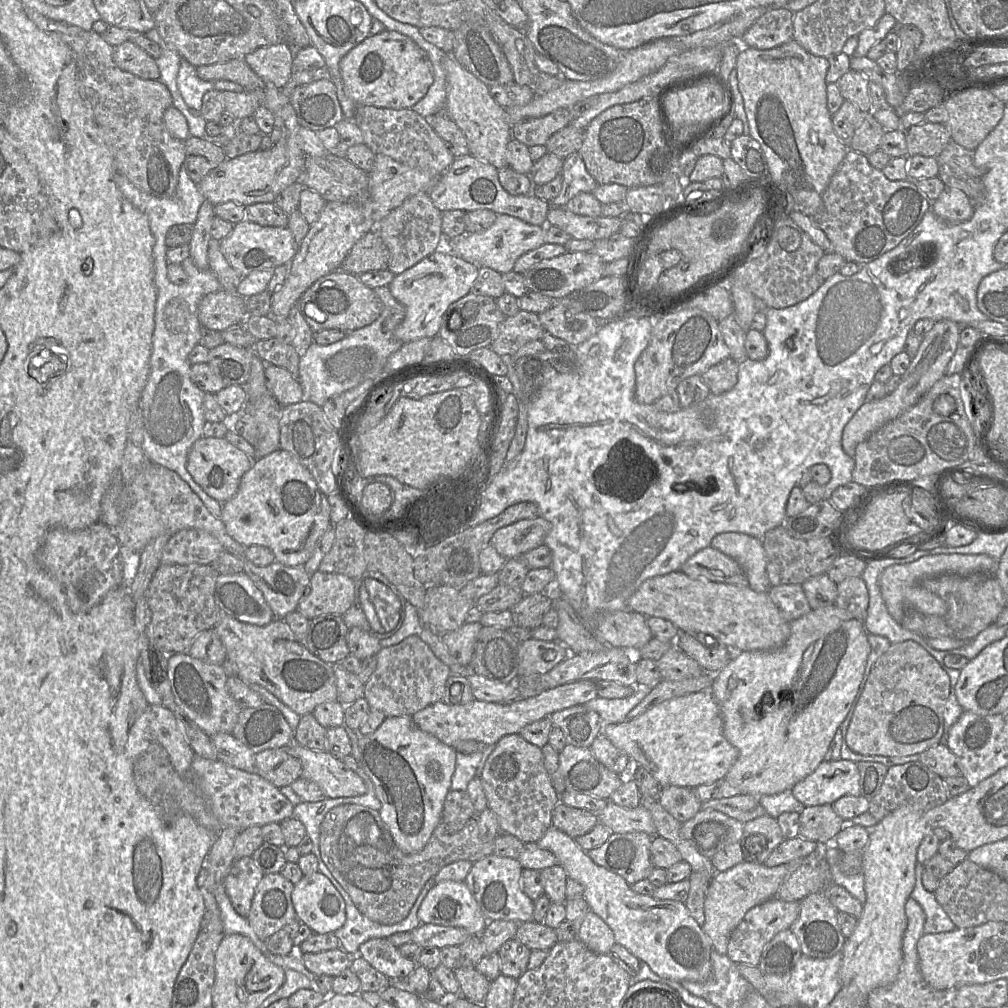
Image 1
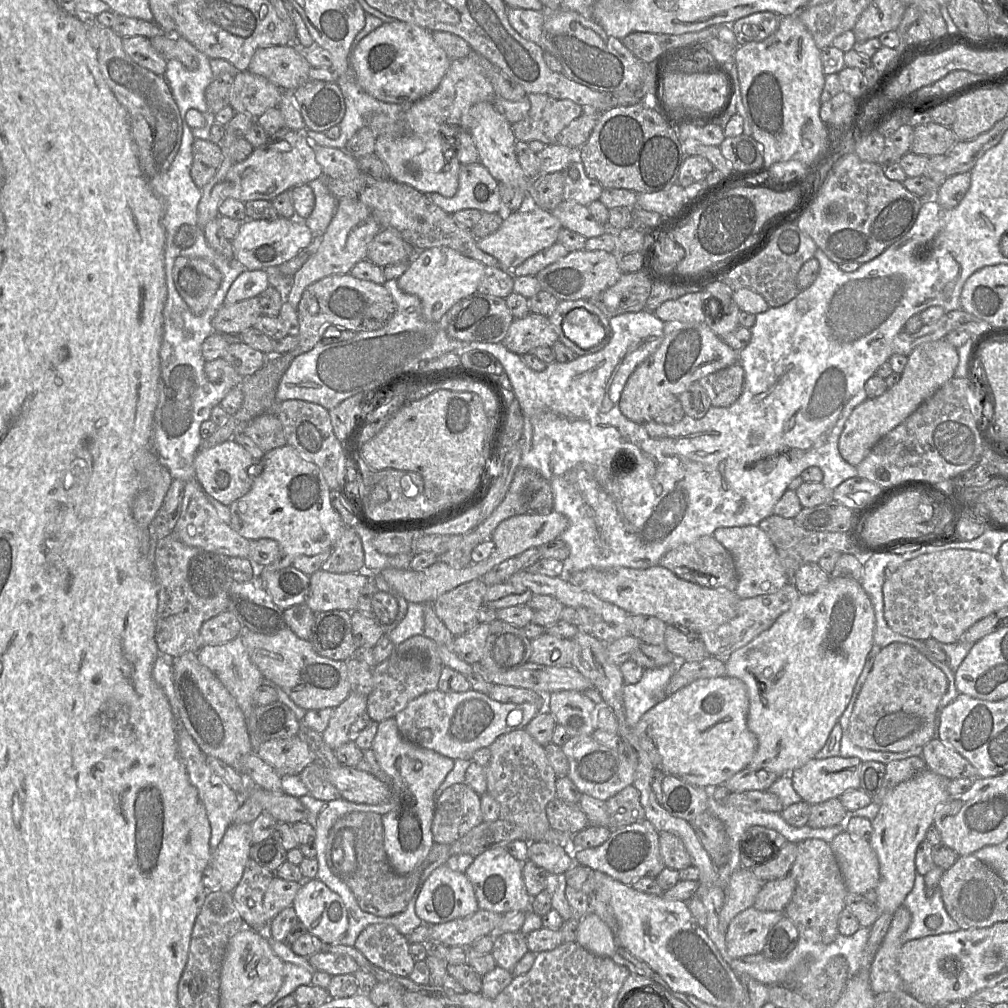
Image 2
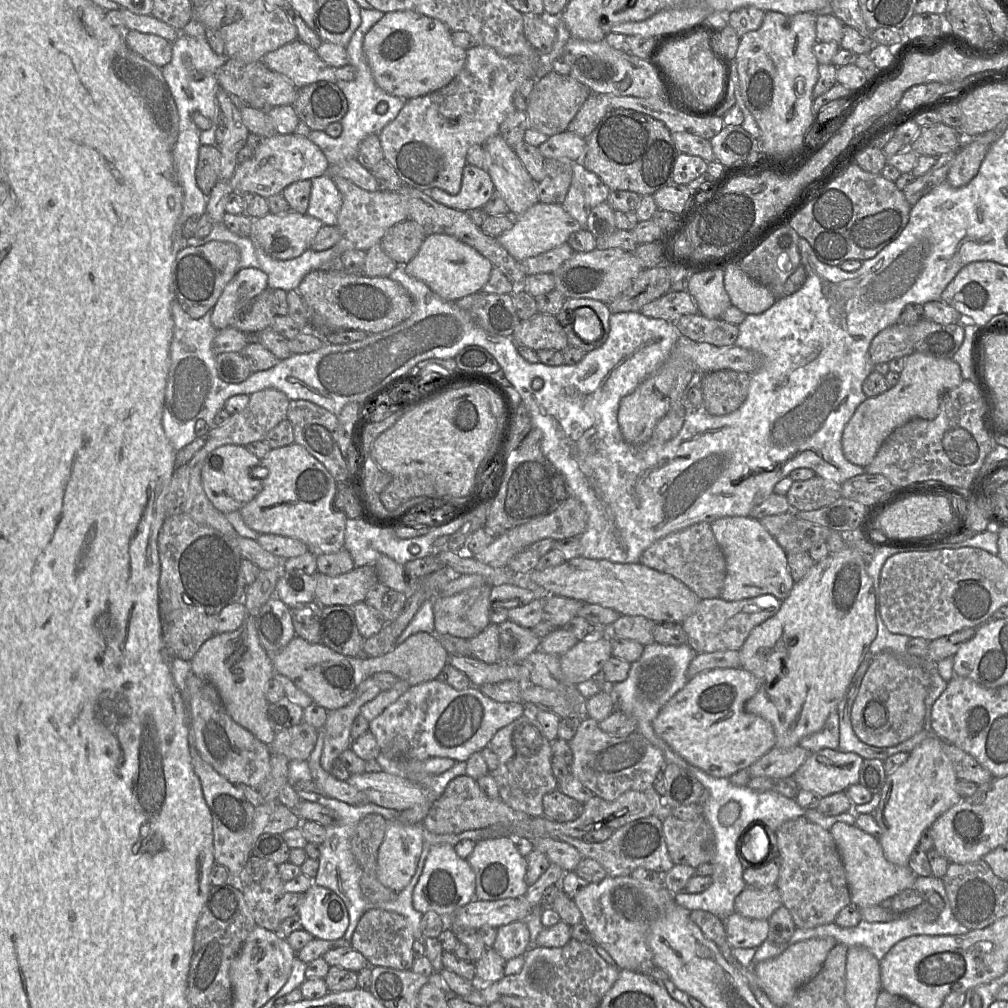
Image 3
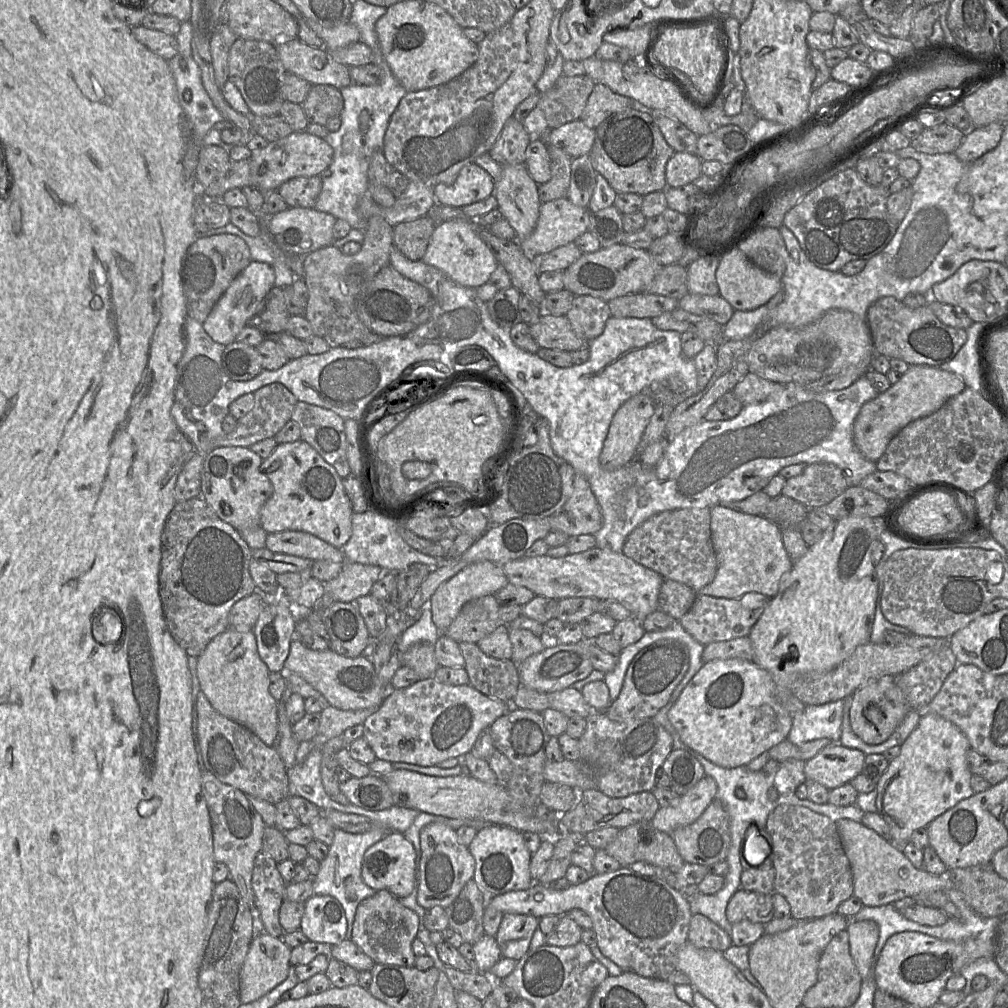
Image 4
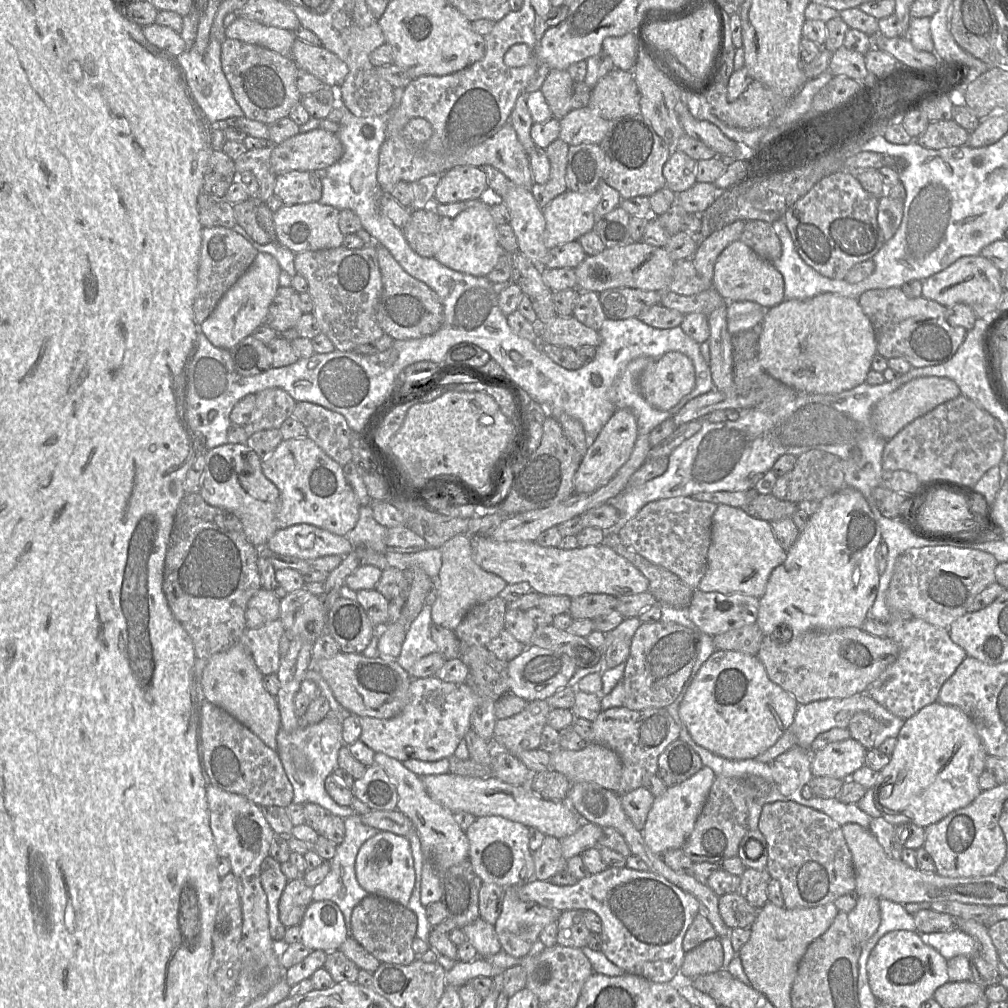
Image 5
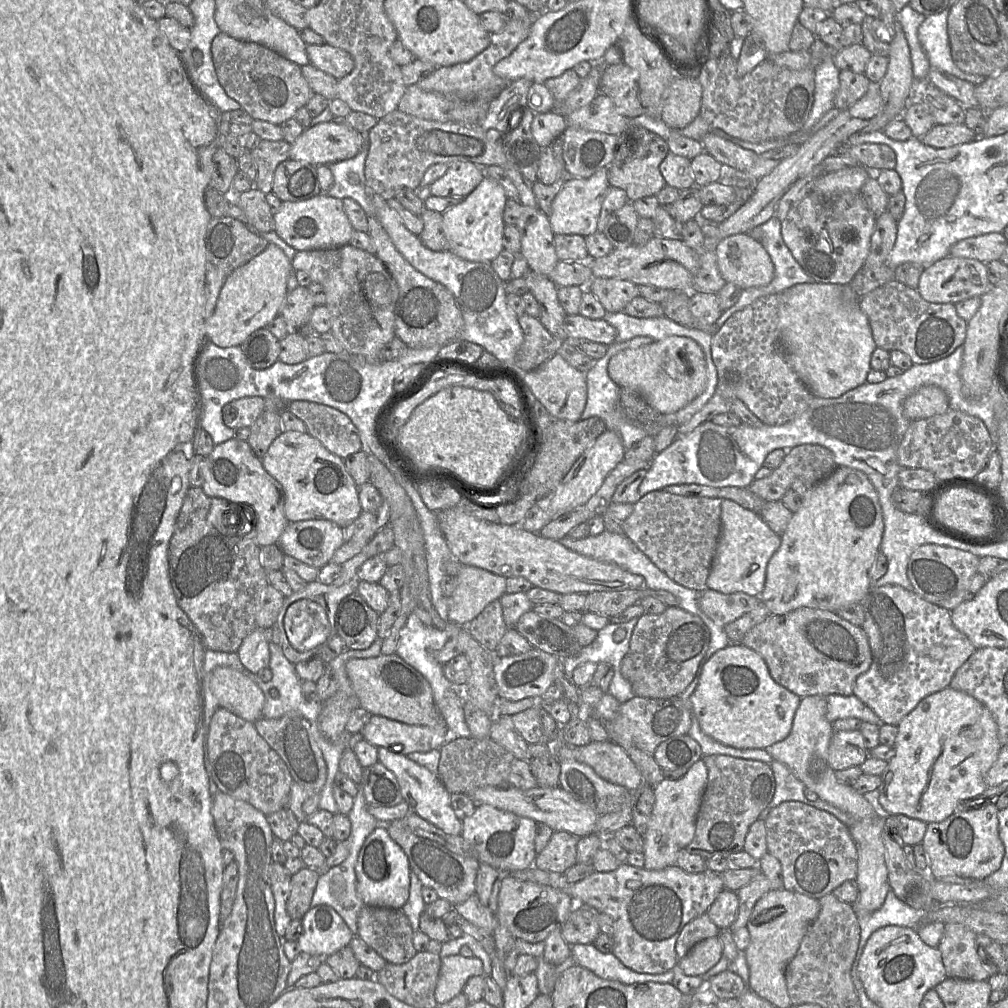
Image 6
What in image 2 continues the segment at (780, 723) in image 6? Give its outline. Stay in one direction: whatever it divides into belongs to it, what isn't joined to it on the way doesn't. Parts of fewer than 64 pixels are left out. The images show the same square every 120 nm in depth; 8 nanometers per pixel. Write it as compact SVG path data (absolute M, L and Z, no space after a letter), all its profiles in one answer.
M722 676L699 679L648 710L633 732L656 769L692 786L725 783L753 759L758 741L747 725L749 699L741 680Z

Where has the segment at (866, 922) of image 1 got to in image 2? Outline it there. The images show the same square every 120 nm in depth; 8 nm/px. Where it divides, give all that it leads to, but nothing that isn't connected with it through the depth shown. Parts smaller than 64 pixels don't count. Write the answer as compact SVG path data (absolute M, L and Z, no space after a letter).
M926 770L899 784L883 799L877 816L871 821L873 833L869 842L878 858L880 870L880 880L875 888L875 904L880 914L894 915L912 890L916 878L916 850L933 825L936 811L950 799L948 781L950 780Z

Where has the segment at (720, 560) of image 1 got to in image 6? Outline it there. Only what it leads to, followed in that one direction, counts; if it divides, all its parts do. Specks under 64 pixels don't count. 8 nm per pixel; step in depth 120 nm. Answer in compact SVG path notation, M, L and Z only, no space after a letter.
M653 491L640 498L634 505L632 514L621 524L623 533L638 549L675 583L695 591L707 589L713 557L721 532L721 498L687 498Z

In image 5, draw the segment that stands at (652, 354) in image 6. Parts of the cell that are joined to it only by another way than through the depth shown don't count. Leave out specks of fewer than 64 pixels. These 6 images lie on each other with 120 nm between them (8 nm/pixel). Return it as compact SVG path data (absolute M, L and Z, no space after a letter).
M668 352L644 369L638 383L641 395L653 408L667 411L694 389L694 365L686 355Z

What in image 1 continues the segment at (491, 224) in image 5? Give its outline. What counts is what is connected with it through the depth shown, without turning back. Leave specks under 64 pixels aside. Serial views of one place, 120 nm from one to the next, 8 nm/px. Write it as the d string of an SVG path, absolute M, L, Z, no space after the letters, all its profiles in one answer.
M437 250L394 276L388 287L394 298L405 307L405 317L394 330L394 336L402 343L438 336L446 310L452 303L471 292L478 271L479 267L476 265Z

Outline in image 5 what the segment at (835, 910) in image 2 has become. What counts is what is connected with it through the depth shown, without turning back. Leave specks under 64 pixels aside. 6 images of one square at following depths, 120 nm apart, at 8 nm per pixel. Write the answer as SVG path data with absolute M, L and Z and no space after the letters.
M776 801L764 805L759 830L767 842L766 869L780 882L787 909L813 908L834 901L856 888L852 854L839 823L825 813L796 803Z

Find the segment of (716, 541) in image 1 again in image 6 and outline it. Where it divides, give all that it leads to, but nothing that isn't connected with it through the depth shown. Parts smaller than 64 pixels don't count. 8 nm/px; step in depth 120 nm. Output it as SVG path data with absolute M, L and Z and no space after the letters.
M724 499L721 504L721 532L706 582L707 589L722 594L745 593L749 596L760 597L764 589L768 562L779 549L780 544L781 537L775 534L757 513Z

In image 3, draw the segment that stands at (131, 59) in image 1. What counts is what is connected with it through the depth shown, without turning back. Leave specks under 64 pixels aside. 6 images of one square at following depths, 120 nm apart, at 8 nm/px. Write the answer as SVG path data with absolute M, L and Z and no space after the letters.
M135 30L124 31L125 43L146 61L163 68L172 59L172 44L164 38Z

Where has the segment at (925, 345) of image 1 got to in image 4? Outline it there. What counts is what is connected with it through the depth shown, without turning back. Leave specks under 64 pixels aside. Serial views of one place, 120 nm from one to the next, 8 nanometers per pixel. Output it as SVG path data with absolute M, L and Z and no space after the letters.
M910 365L897 383L861 407L853 424L855 446L866 459L877 462L900 430L915 420L935 413L965 388L960 377L938 366Z

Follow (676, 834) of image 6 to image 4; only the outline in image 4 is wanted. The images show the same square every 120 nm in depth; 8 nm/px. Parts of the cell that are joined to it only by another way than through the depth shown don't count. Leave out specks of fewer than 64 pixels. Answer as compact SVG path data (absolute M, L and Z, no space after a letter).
M705 775L693 788L679 797L675 806L660 807L651 820L659 831L671 834L676 828L693 823L716 798L717 783Z

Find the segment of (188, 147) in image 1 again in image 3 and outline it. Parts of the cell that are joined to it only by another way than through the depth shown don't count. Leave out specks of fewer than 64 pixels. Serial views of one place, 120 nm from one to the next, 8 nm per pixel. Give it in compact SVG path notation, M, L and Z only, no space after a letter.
M201 145L196 167L196 181L202 192L209 196L219 181L222 155L217 145Z

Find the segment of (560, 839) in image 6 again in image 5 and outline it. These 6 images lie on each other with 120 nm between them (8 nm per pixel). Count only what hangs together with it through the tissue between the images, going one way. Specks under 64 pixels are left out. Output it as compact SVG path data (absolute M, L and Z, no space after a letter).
M546 836L541 847L533 852L535 878L549 881L556 873L567 867L567 860L562 855L560 839Z

